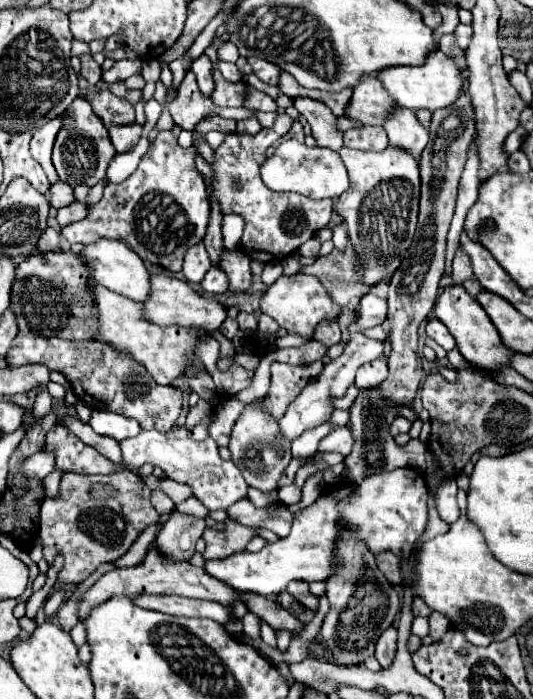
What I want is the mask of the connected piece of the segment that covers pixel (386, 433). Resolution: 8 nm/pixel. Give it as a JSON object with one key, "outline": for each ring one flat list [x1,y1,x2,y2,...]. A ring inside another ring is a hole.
{"outline":[[376,388,372,390,360,390,354,406,350,408,350,430,356,438,354,452,344,460,344,468,348,470,344,480,350,480,354,484,360,484,362,478,374,472,382,470,396,470,396,468,418,468,420,472,426,472,426,454,420,452,420,442,408,442,406,446,398,446,394,438,390,436,390,424,398,416,396,406,392,406,388,400,380,396]]}

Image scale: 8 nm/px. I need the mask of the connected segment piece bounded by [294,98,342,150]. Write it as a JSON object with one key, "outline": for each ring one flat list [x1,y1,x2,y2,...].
{"outline":[[296,98,294,108,308,120,316,144,330,150,342,148,342,130,336,126,336,116,326,108,326,104,310,98]]}

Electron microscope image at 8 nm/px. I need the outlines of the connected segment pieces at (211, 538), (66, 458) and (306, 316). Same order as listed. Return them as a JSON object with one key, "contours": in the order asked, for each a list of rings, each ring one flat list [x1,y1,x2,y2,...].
{"contours":[[[226,520,226,530,216,532,212,528,206,528,204,542,206,550,202,552,204,560,222,560,224,556,232,556,238,550,244,550,246,544,256,536,254,528,242,526,234,520]],[[54,426,46,434,46,448,44,452,56,454,56,468,64,472,78,472,78,474,110,474,126,470,126,466,112,464,106,456,102,456,96,448,84,444,76,438,68,428]],[[294,274,294,276,280,276,262,296,260,308,264,314,272,316,280,328,284,328,288,334,298,334,306,340,312,340,314,328,322,320,336,320,342,314,342,308,330,300,330,294,326,288,322,288,322,282,316,280,316,276,308,274]]]}

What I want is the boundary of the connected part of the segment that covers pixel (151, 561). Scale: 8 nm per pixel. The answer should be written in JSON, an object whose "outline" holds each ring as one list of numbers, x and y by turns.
{"outline":[[156,546,146,554,144,562,134,566,134,568,122,568,122,570,110,570,106,572,88,592,84,592,84,596,80,598,80,604,78,604,78,620,84,622,86,616,90,616,92,608,96,608,98,604,102,604,104,600,110,600,114,596,126,596,130,600,134,600,136,596,140,594,164,594,164,596,170,596,170,594,176,594,176,596,184,596,184,598,202,598,202,600,216,600,220,602,222,606,230,608,232,602,236,602,236,594,230,586,222,584,220,580,214,580,210,574,206,574,204,570,200,568,194,568,192,564,188,562,182,562,182,564,176,564,176,562,170,562,166,560,164,556,158,554]]}

